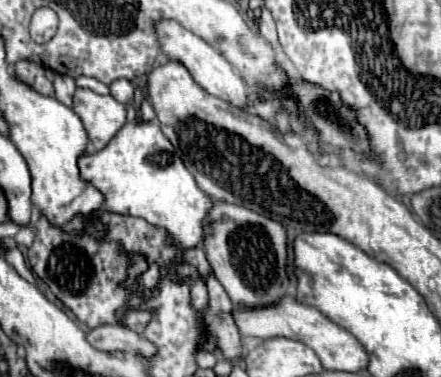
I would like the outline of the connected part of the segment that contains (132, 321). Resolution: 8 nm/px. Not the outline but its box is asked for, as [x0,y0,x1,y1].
[125,310,151,332]

